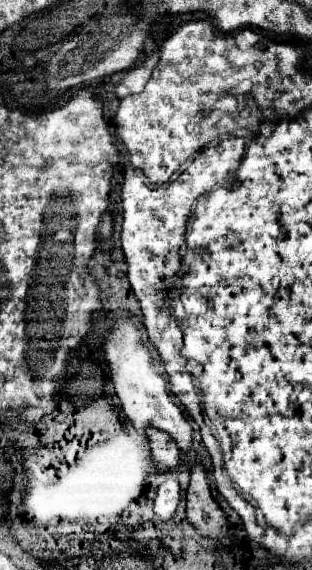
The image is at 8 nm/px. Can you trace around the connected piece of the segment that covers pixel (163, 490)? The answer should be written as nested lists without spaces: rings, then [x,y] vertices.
[[[169,477],[159,489],[157,489],[157,497],[155,497],[155,515],[161,519],[161,521],[169,521],[173,519],[175,511],[177,511],[177,505],[179,505],[179,499],[181,499],[181,493],[179,493],[179,483]]]

